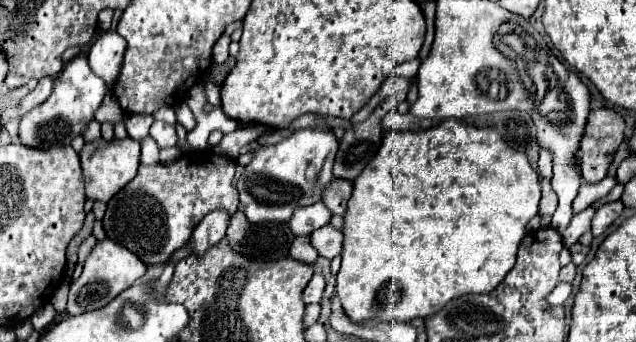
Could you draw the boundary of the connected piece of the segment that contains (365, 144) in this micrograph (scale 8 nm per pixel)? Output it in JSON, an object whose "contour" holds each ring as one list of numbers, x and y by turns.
{"contour":[[389,97,369,115,367,121,357,123,345,131,345,137,339,143,339,151,333,167,335,179,355,181,361,175,361,171,377,155,385,139,385,133,381,127,383,117,395,107,397,107,397,99]]}

